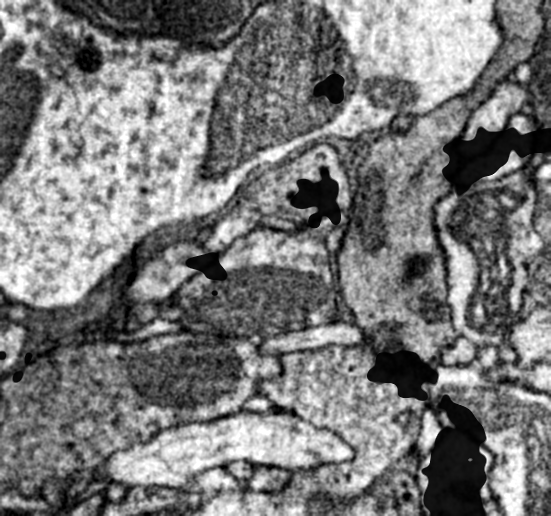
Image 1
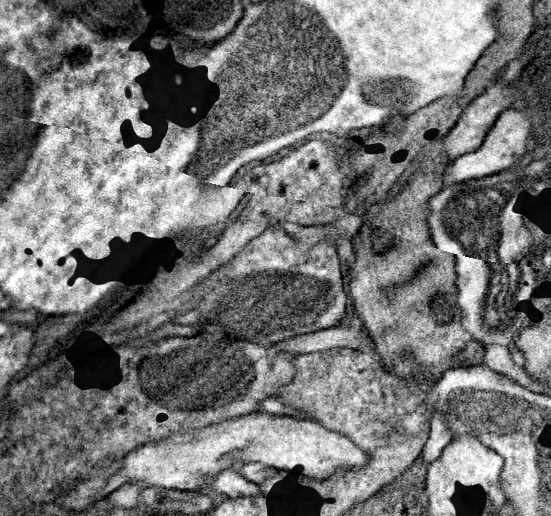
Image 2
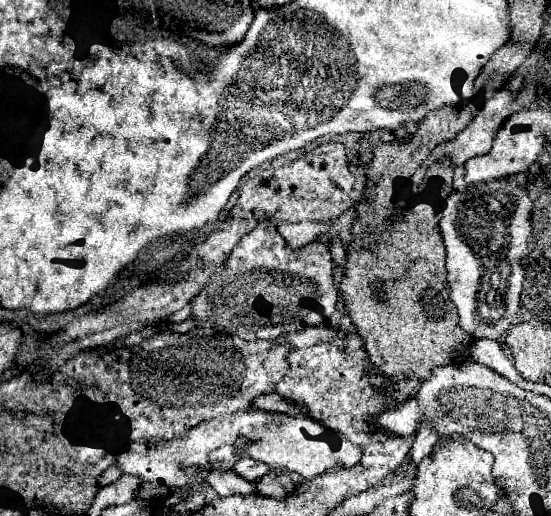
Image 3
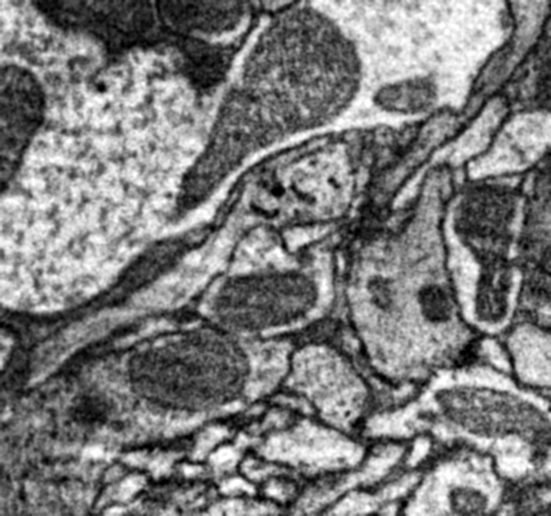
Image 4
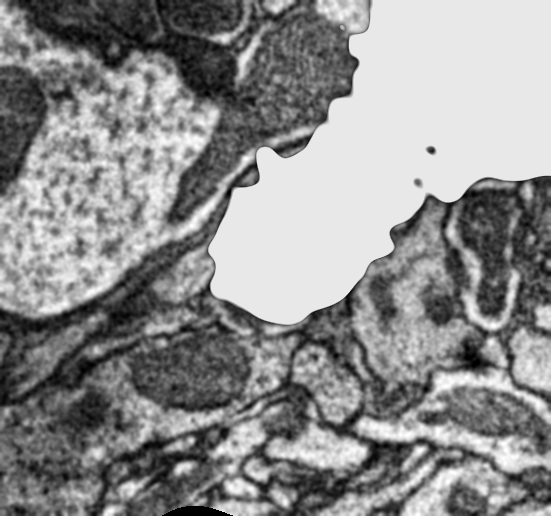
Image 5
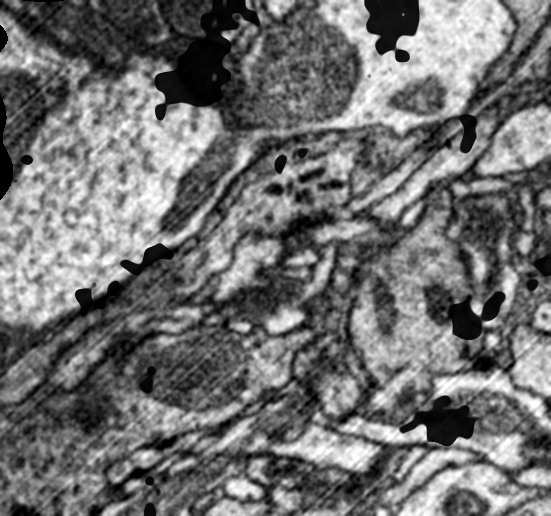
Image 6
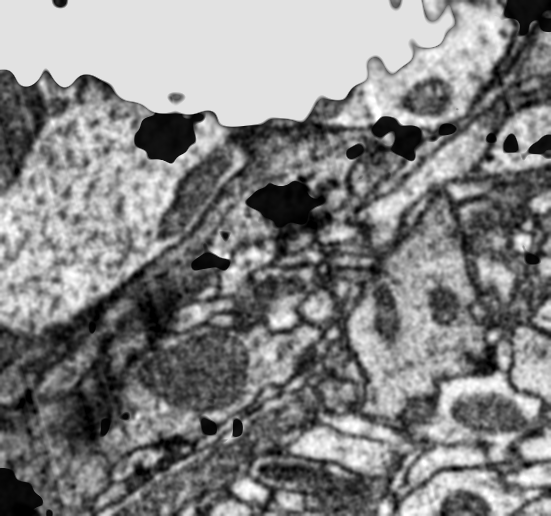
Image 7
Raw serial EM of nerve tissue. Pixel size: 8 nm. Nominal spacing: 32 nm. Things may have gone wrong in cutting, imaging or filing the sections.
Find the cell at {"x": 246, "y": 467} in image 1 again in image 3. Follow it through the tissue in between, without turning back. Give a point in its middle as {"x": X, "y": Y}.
{"x": 247, "y": 467}

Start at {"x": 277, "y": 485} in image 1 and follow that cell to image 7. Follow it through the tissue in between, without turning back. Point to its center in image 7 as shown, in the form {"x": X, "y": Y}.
{"x": 287, "y": 502}

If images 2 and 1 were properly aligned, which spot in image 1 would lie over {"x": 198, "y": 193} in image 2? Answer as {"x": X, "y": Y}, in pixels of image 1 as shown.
{"x": 188, "y": 190}

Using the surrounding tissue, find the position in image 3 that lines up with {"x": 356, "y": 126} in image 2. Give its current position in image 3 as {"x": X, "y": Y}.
{"x": 366, "y": 129}

